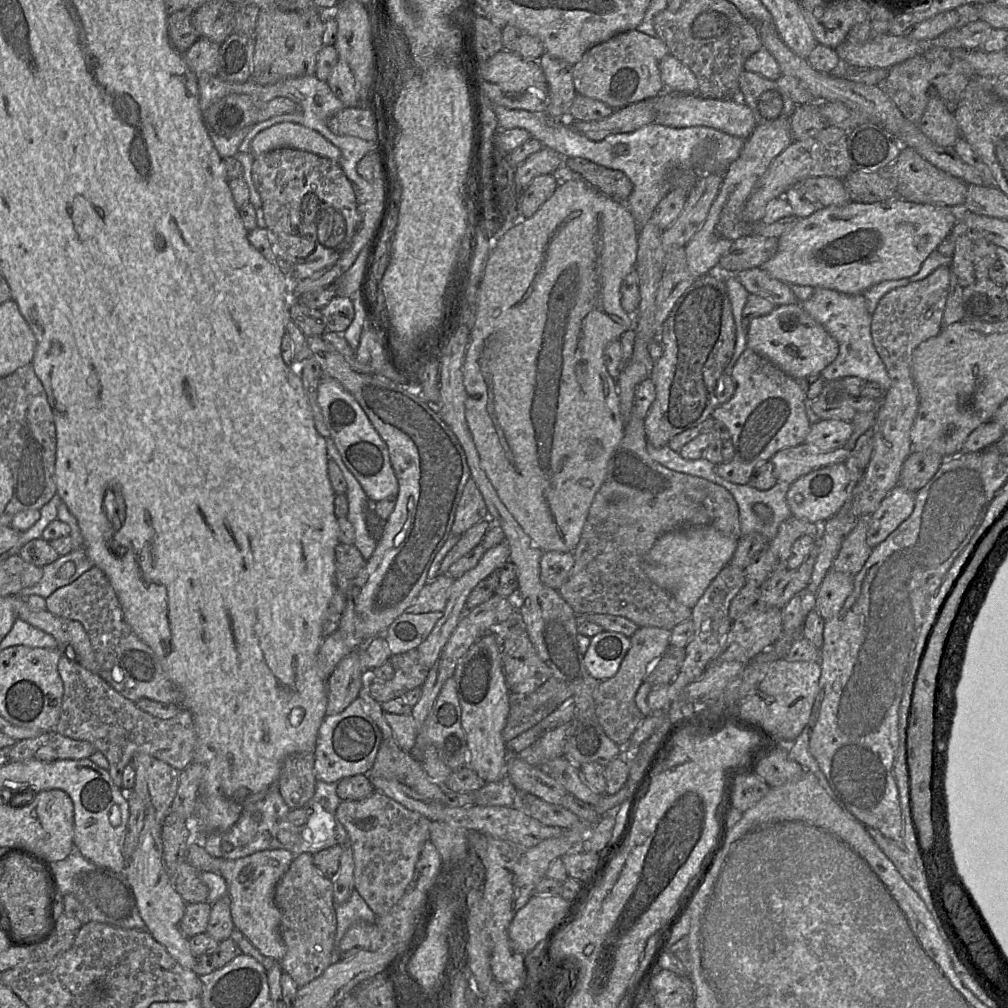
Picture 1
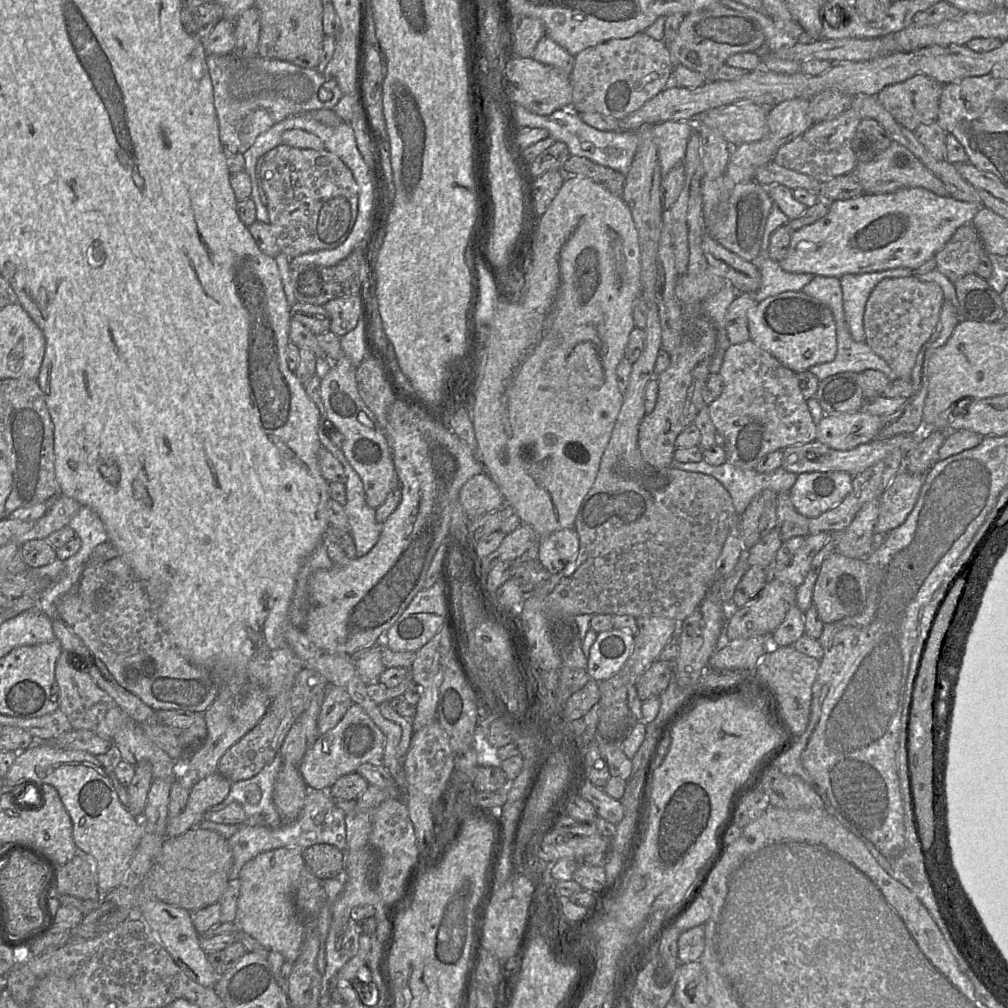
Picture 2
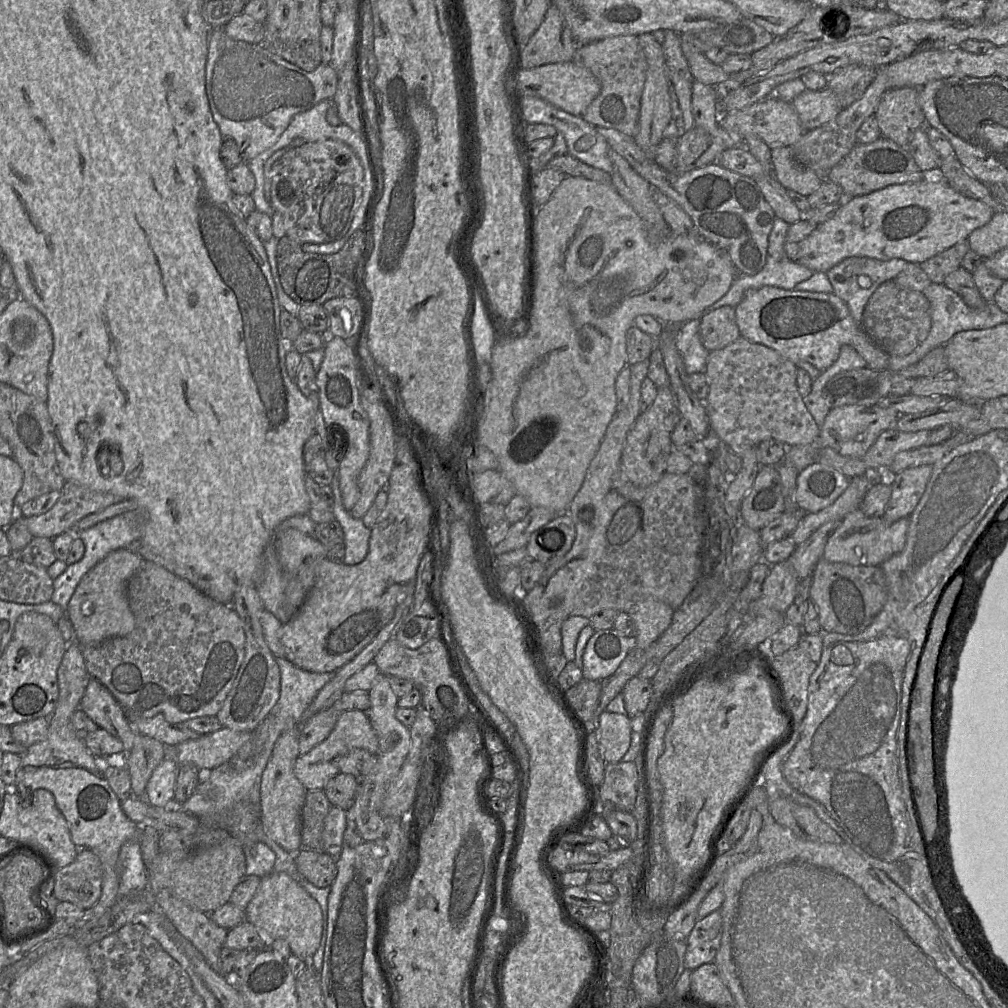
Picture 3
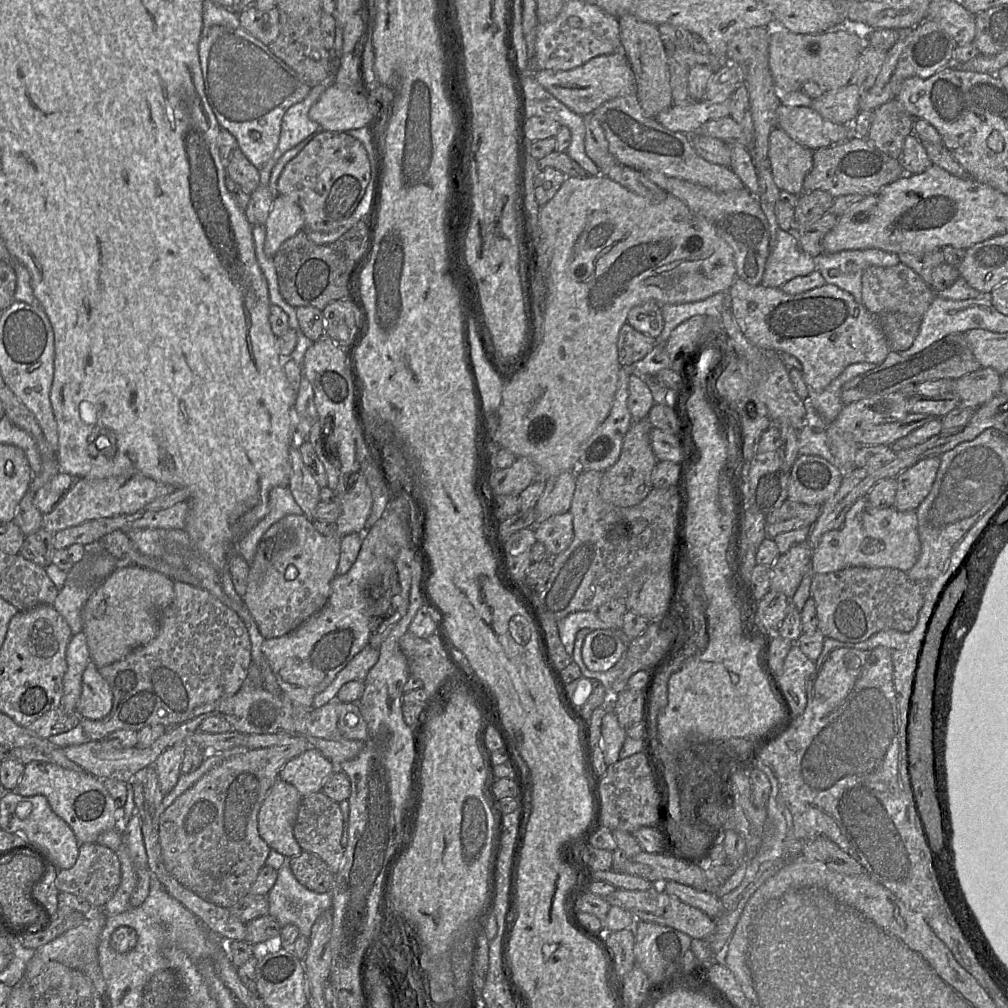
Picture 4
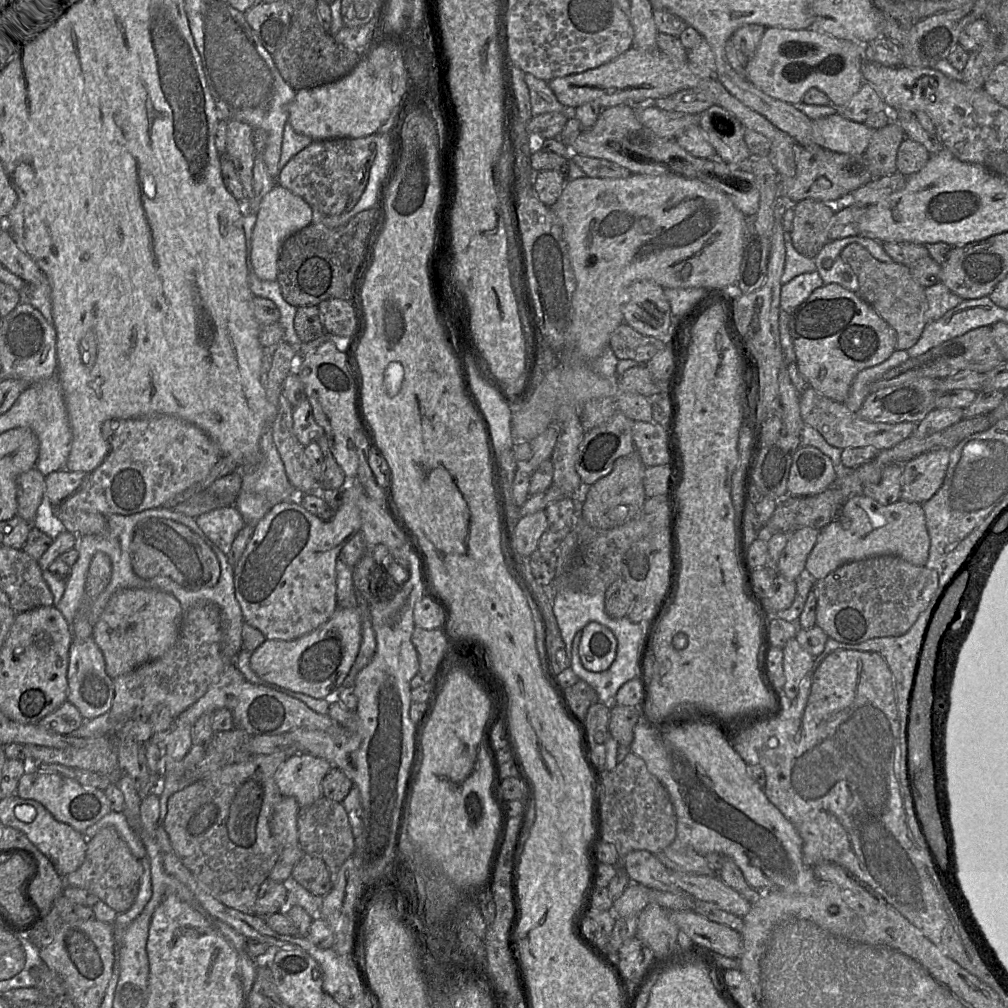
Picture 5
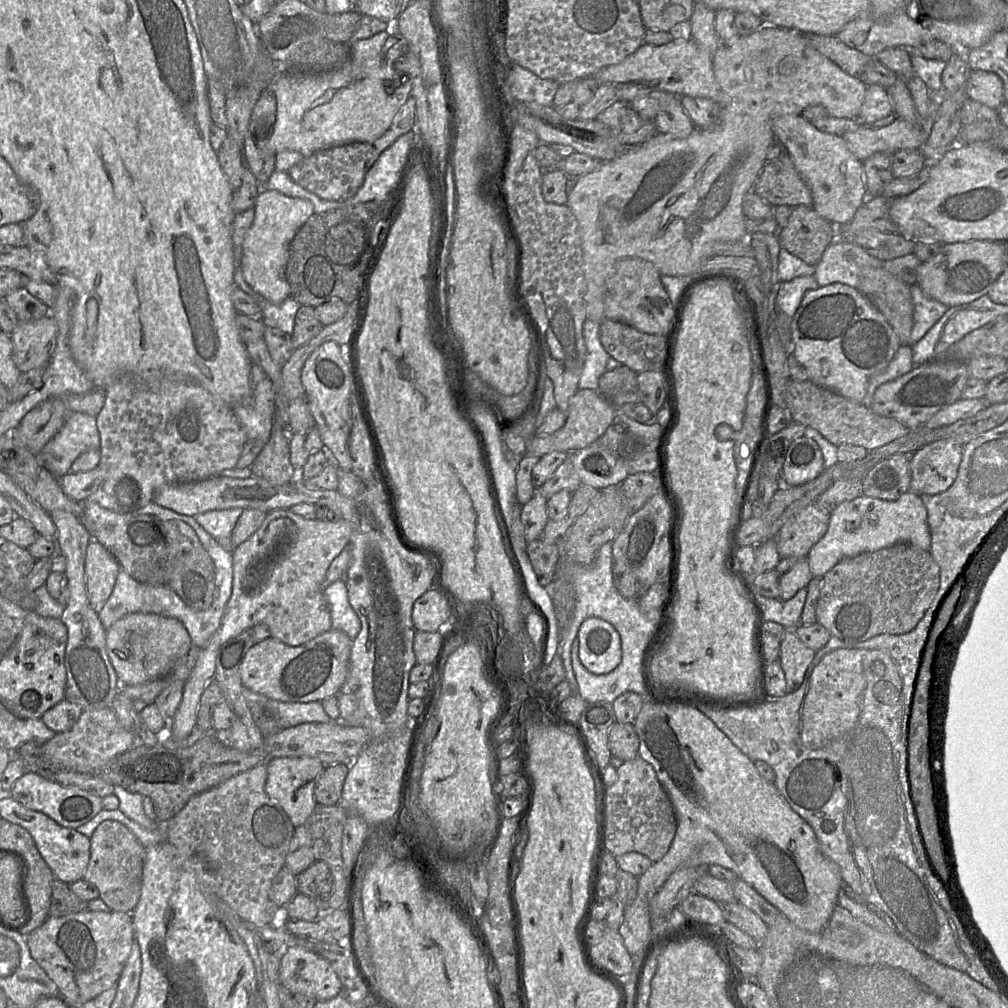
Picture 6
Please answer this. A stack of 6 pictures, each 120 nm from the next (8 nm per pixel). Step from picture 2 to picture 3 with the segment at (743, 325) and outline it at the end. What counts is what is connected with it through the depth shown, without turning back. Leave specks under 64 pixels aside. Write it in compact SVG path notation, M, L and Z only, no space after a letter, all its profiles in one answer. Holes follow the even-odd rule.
M722 306L704 314L700 319L699 334L703 346L709 352L736 341L741 334L736 322L735 307Z

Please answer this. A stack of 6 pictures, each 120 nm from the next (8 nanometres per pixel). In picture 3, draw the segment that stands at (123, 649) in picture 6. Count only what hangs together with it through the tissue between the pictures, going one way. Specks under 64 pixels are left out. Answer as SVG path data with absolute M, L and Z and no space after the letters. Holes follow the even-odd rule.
M118 549L111 551L83 575L66 610L74 630L75 641L80 646L97 645L106 639L124 636L133 630L135 619L128 604L126 585L143 566L143 560L136 551Z

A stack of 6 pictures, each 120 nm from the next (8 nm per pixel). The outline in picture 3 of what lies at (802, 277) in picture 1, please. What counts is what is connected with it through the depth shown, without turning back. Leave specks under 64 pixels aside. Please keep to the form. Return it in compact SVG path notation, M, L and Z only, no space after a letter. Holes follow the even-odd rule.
M933 175L921 182L891 185L869 194L846 198L841 203L840 209L832 219L819 224L799 244L797 262L813 272L826 273L850 257L869 257L883 261L897 258L919 264L956 243L967 240L975 229L987 224L995 212L986 203L962 195L946 180Z

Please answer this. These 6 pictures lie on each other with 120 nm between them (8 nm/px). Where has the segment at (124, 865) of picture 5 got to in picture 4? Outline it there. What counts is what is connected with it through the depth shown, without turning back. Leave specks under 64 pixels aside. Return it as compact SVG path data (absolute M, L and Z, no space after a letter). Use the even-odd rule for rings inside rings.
M83 843L79 846L79 853L75 864L69 869L58 870L55 885L59 892L67 892L87 900L95 907L104 907L113 897L121 881L120 861L115 851L99 843Z

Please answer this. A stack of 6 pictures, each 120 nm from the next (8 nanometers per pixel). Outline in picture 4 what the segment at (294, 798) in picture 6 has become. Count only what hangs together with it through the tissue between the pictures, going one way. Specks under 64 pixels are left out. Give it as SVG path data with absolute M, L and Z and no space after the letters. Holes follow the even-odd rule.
M310 747L307 751L283 765L279 772L279 778L293 785L301 796L305 797L321 791L324 781L335 770L337 770L336 766L320 750L315 747Z

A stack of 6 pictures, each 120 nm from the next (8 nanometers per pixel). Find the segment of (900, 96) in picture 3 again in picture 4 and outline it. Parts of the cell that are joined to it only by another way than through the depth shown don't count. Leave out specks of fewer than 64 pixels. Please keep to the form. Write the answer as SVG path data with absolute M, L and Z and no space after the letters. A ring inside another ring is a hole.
M892 99L874 110L871 128L866 137L880 151L899 159L904 141L913 132L913 118L896 99Z

